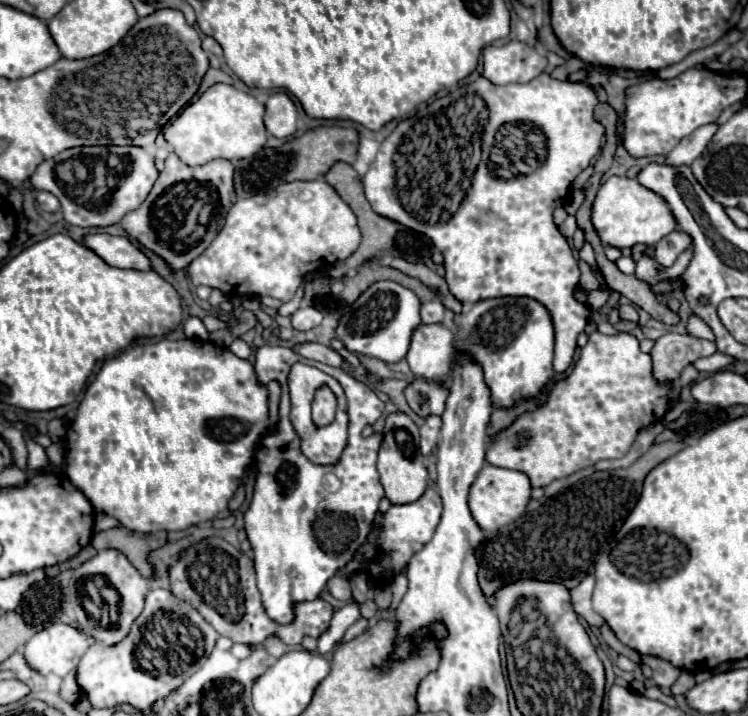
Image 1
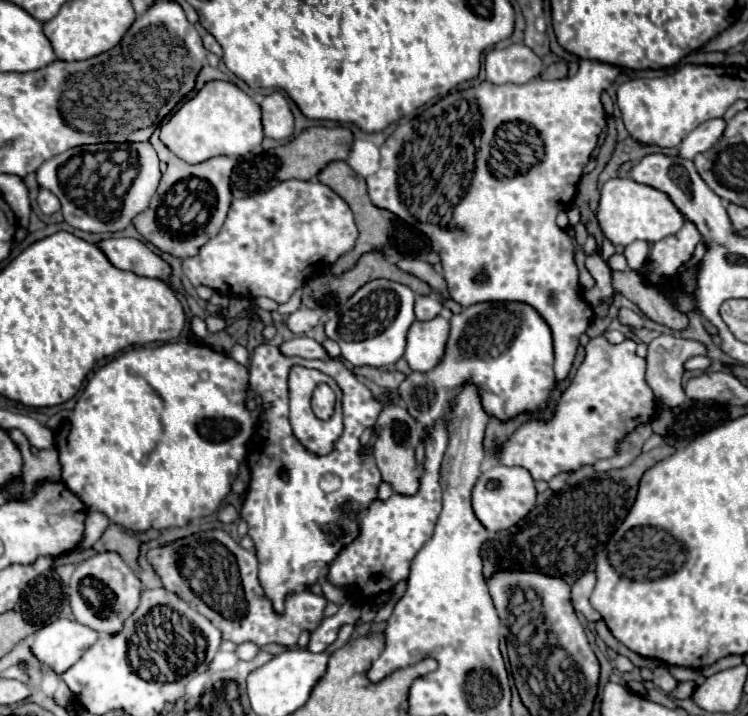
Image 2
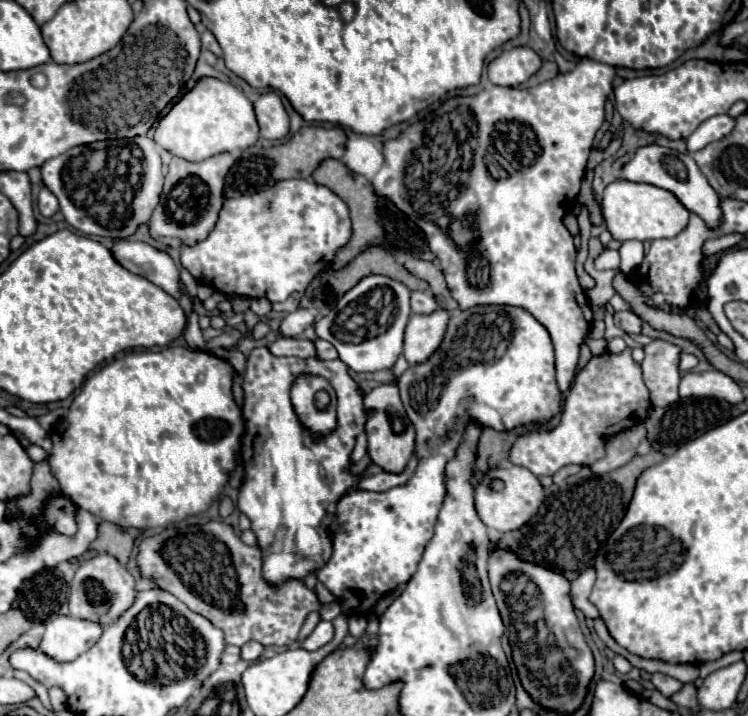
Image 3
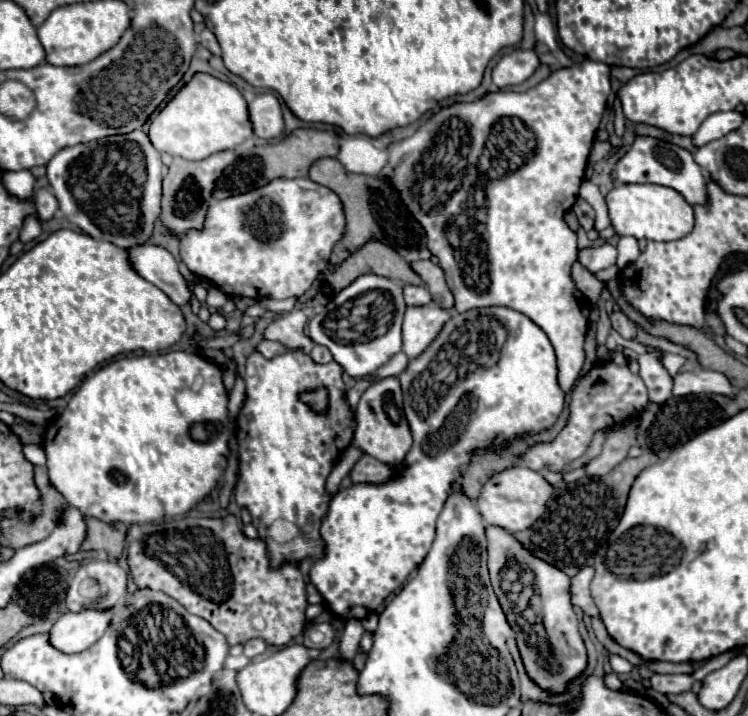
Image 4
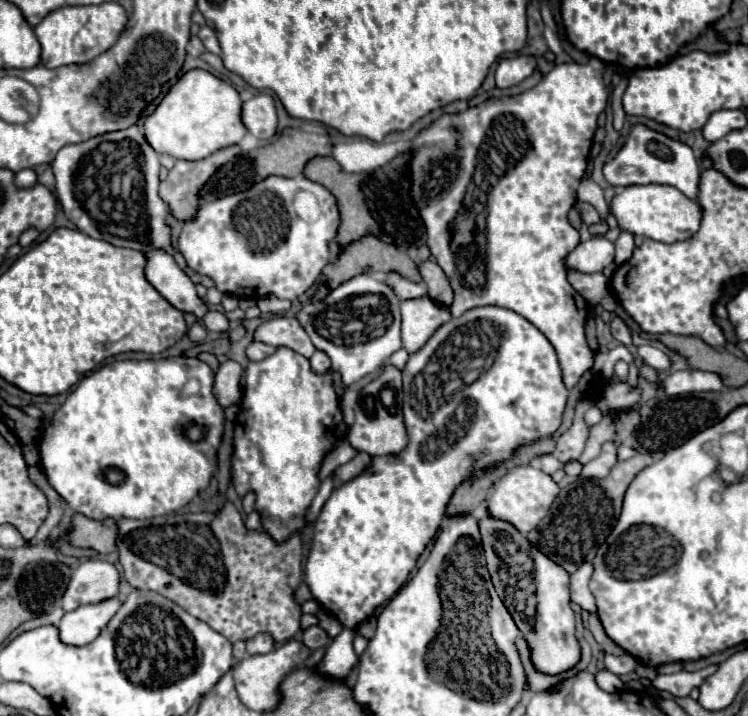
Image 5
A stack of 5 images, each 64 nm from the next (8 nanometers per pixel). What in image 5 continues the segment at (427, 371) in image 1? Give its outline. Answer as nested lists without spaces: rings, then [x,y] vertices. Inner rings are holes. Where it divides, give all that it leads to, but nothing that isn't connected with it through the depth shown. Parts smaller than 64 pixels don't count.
[[[428,296],[416,298],[416,300],[402,300],[400,302],[402,312],[402,346],[412,354],[420,350],[426,340],[440,328],[444,322],[448,322],[450,310],[442,304],[436,304]]]

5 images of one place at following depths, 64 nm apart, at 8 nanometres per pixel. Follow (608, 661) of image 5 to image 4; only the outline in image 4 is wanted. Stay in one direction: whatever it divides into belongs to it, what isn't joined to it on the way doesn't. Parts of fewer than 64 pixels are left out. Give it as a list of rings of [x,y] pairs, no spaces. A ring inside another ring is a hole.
[[[610,656],[610,666],[612,666],[612,670],[616,672],[616,674],[626,674],[626,672],[630,672],[634,666],[626,660],[626,658],[622,658],[622,656]]]

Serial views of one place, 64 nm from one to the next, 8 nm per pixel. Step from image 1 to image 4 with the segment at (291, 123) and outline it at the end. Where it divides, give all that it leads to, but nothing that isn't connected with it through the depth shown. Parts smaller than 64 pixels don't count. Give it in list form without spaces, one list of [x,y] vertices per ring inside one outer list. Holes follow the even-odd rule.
[[[258,94],[252,102],[248,102],[248,114],[258,138],[278,138],[284,130],[280,102],[274,94]]]

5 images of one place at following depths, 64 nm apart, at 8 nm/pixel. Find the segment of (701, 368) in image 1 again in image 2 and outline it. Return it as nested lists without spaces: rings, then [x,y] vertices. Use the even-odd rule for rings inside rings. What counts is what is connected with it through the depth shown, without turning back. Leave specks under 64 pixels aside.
[[[692,356],[692,360],[688,360],[688,364],[684,364],[684,368],[688,372],[702,372],[702,370],[706,370],[708,364],[710,364],[708,358],[704,358],[704,356]]]

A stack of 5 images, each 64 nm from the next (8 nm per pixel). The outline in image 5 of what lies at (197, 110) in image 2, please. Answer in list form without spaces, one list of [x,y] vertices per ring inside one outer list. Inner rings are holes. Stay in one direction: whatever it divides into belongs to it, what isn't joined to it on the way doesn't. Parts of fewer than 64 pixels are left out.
[[[194,68],[178,78],[146,118],[144,136],[158,154],[168,154],[180,160],[202,160],[220,148],[238,144],[244,138],[246,128],[240,120],[240,108],[242,100],[230,84],[206,70]]]

